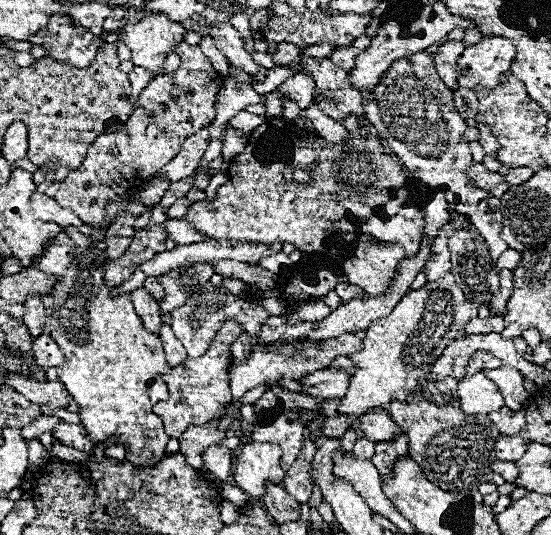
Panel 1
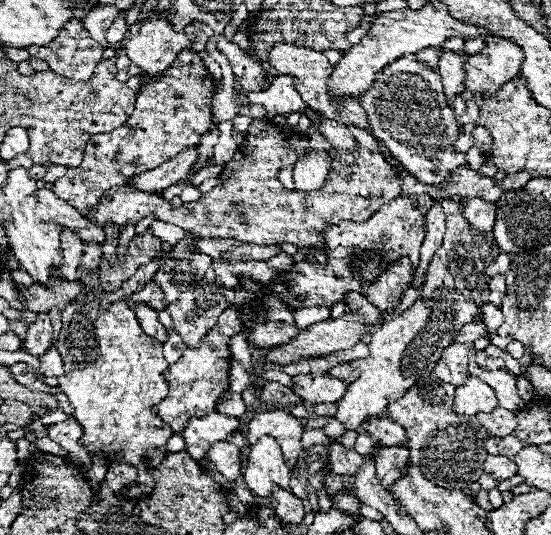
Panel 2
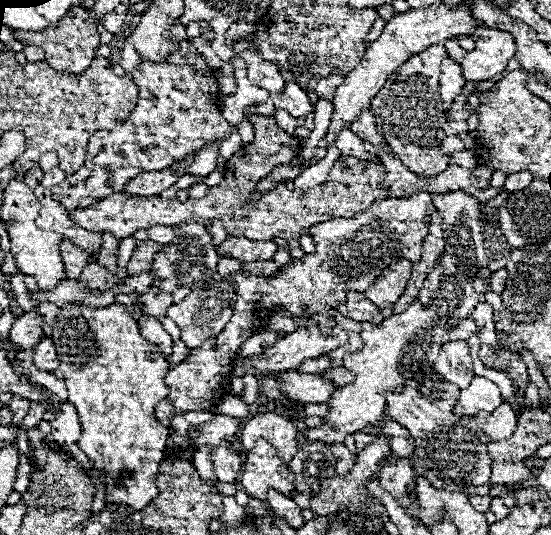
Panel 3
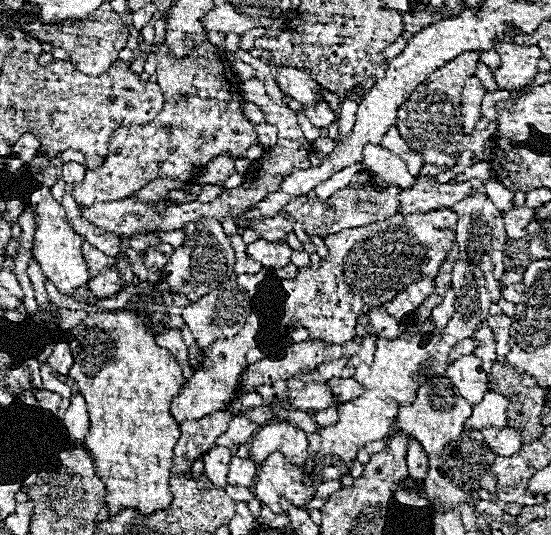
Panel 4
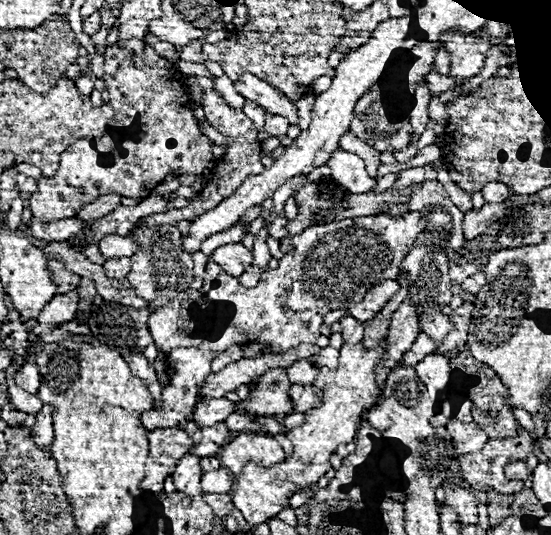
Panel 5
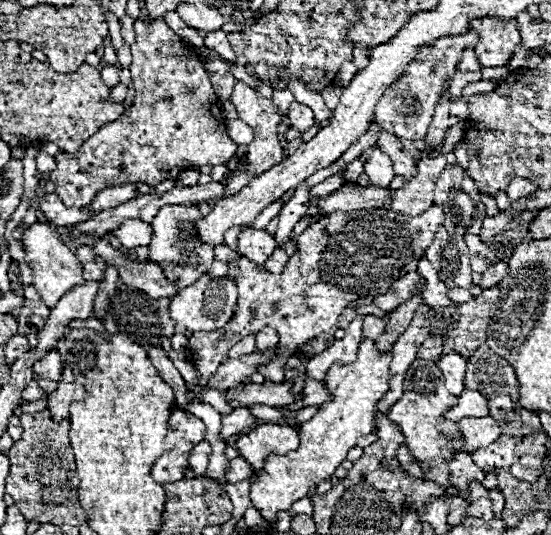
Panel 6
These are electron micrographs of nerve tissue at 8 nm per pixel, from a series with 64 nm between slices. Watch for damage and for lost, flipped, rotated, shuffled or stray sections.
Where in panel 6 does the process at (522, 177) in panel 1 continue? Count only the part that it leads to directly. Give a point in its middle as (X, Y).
(519, 189)

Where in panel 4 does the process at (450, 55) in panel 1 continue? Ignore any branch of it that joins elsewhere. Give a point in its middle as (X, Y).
(474, 93)

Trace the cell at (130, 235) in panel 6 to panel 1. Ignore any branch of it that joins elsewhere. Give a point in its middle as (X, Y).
(182, 233)

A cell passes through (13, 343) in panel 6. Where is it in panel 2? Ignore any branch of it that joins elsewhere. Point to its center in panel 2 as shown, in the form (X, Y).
(40, 338)

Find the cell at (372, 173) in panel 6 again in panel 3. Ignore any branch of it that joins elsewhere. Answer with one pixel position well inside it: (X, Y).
(350, 144)

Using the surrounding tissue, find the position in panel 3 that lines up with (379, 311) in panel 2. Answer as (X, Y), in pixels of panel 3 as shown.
(375, 305)

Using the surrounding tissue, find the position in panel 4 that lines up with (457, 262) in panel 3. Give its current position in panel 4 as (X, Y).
(475, 274)

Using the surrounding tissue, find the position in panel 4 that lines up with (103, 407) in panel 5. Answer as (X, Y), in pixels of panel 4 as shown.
(135, 393)

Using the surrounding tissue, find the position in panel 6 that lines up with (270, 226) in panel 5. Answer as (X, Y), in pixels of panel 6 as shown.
(292, 214)

